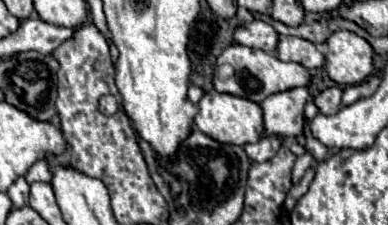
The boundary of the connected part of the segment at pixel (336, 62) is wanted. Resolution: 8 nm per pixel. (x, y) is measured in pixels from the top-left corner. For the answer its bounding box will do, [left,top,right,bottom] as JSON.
[326,31,372,85]

